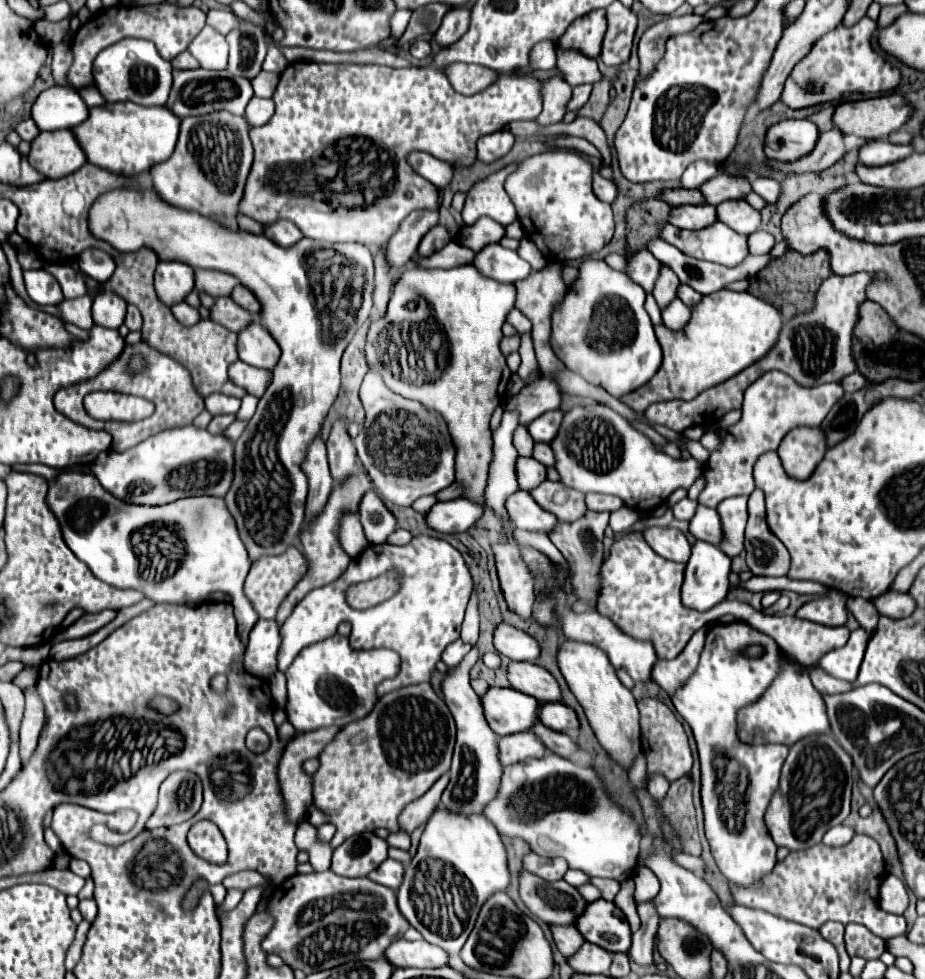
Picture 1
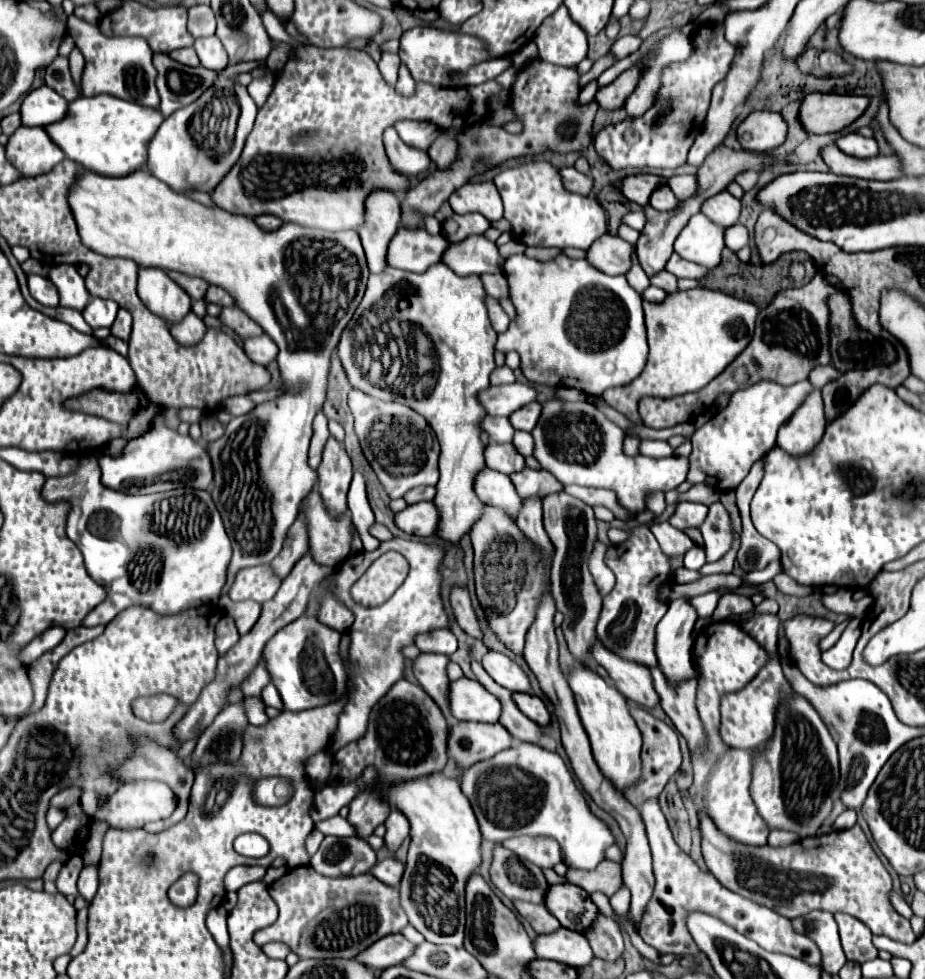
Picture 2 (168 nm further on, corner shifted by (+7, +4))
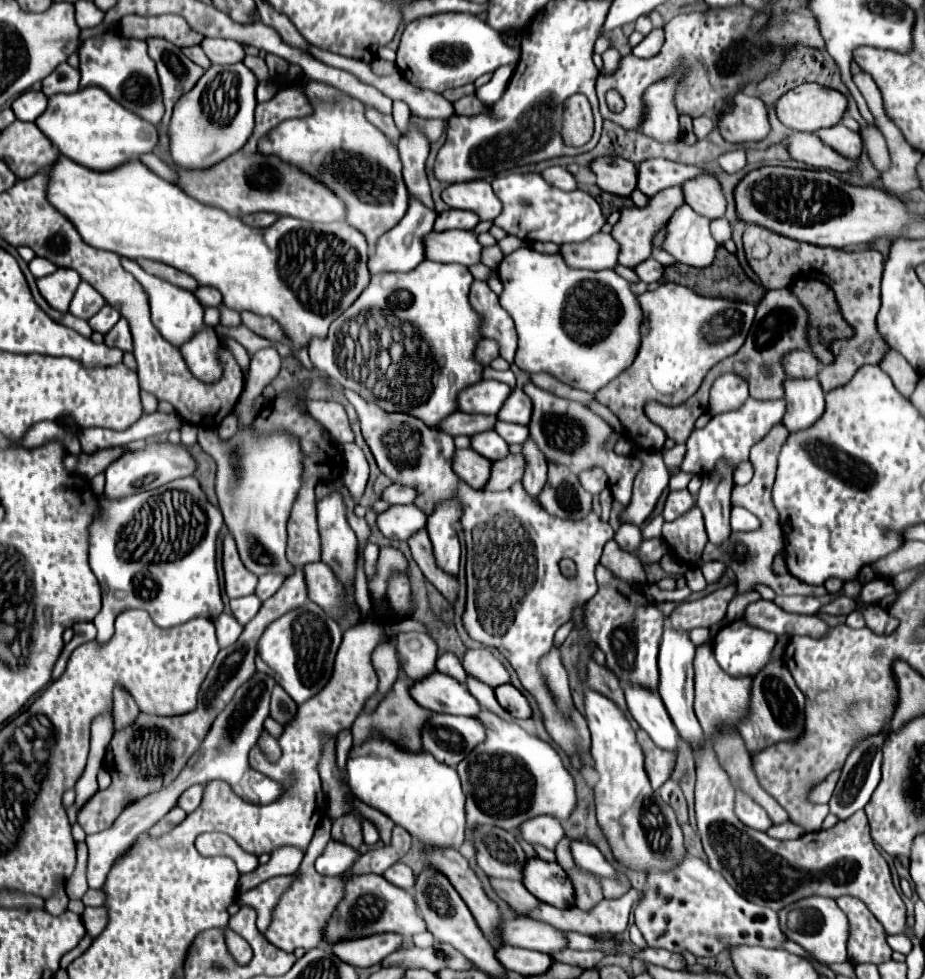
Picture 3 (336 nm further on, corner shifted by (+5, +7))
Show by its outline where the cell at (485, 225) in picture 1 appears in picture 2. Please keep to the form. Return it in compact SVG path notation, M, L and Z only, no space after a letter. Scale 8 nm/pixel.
M454 214L442 224L442 228L444 228L442 236L448 242L456 244L456 242L466 240L472 234L484 234L490 228L490 222L484 220L484 216L480 216L480 214L472 214L472 216L456 216Z

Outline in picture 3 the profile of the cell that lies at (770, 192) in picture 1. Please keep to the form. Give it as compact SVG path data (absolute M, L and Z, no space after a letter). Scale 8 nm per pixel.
M744 149L728 151L728 153L718 157L718 163L720 163L720 167L726 173L736 173L736 171L740 171L746 165L746 153L744 153Z

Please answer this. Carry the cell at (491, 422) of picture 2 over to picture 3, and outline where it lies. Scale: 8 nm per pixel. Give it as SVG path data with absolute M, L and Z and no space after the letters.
M454 411L450 413L450 417L444 417L438 423L438 431L444 431L452 437L456 435L474 435L474 433L482 433L482 431L490 431L494 425L496 417L486 417L486 415L470 415L470 413L462 413L462 411Z

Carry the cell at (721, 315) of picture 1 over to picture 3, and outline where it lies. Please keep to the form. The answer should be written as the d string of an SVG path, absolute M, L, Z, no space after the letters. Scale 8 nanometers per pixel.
M664 283L654 291L646 291L638 295L638 303L644 315L640 349L632 365L596 391L594 399L618 417L636 447L660 451L666 433L654 423L644 423L644 403L658 401L662 405L680 405L694 395L710 367L742 347L756 307L730 299L700 297L678 283Z

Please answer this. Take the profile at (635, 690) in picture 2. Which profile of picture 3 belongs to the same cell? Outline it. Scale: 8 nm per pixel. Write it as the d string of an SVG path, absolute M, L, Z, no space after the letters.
M622 685L628 709L640 729L644 729L650 739L664 751L678 751L678 731L670 721L668 711L662 705L658 693L650 693L638 685Z

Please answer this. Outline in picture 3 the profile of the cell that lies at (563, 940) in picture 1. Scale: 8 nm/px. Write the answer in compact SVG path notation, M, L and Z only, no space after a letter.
M488 877L488 881L490 881L492 889L496 891L496 895L520 913L524 913L528 909L534 909L540 903L538 899L534 899L532 893L528 893L528 889L520 881L496 879L496 877Z

